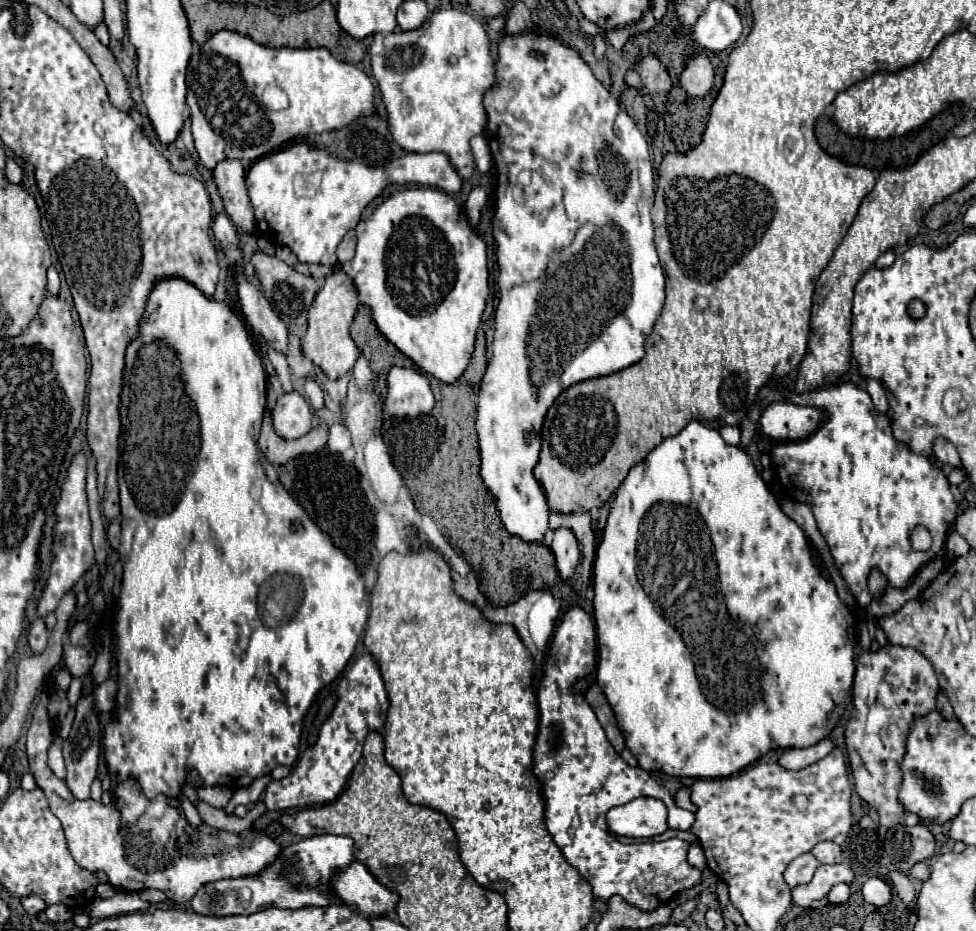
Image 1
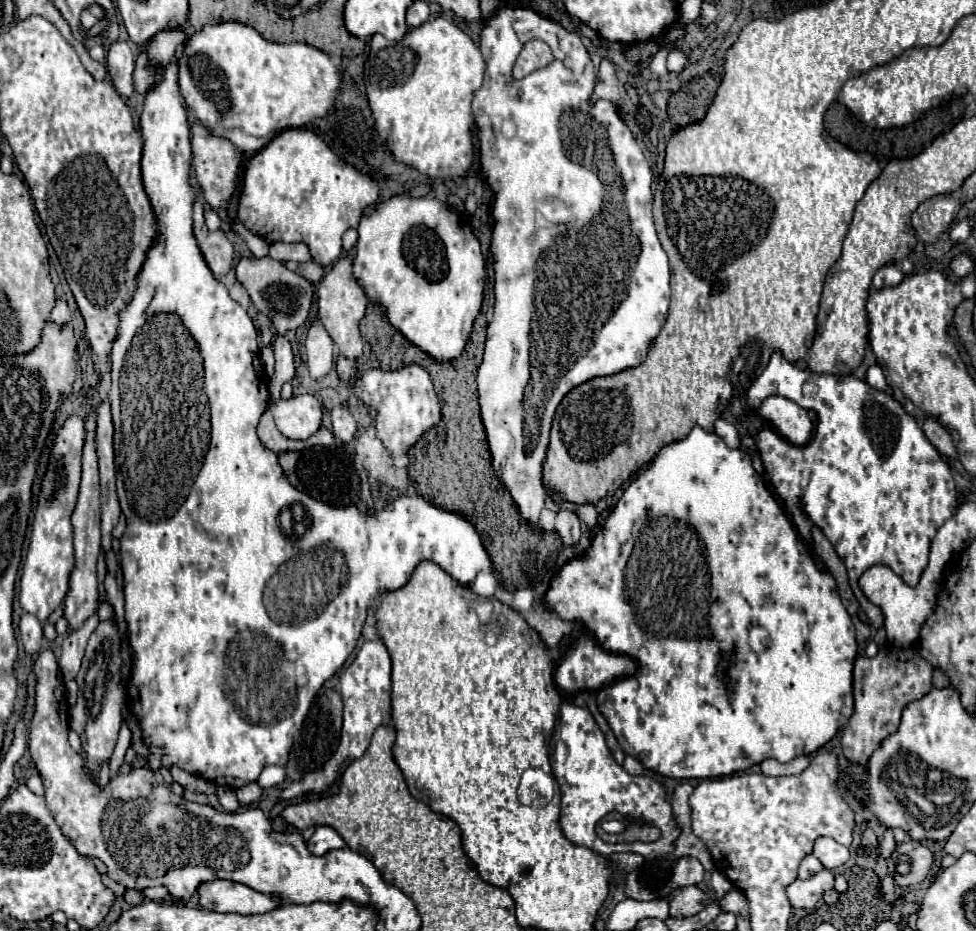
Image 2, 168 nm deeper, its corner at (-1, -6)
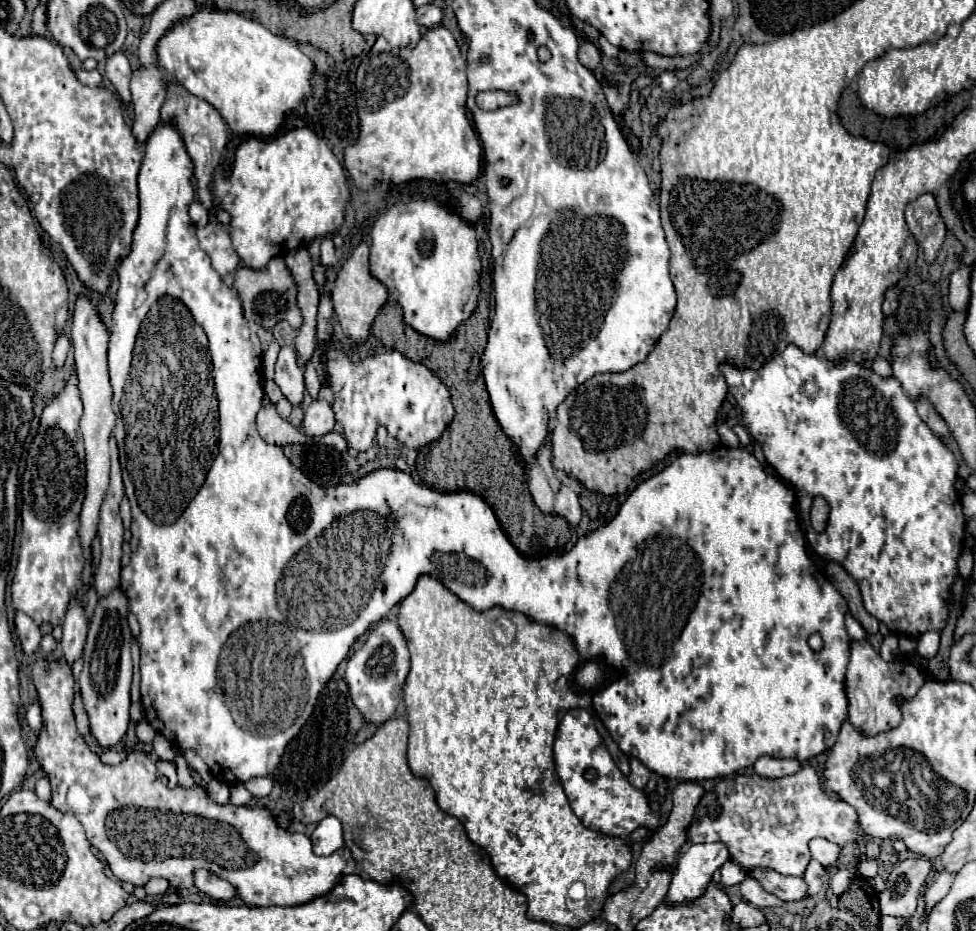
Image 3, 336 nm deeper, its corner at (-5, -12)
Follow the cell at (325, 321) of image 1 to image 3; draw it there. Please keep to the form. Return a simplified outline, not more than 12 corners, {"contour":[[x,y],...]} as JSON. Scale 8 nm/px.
{"contour":[[368,245],[340,267],[332,305],[344,335],[364,345],[386,299],[368,273]]}

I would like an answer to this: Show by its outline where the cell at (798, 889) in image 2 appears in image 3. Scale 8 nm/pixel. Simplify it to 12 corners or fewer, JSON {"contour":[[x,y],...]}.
{"contour":[[772,869],[748,873],[782,901],[808,899],[802,877],[782,877]]}

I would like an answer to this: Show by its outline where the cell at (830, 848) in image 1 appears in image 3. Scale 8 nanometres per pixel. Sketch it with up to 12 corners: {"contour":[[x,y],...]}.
{"contour":[[826,839],[810,841],[812,857],[826,869],[838,865],[842,847]]}

